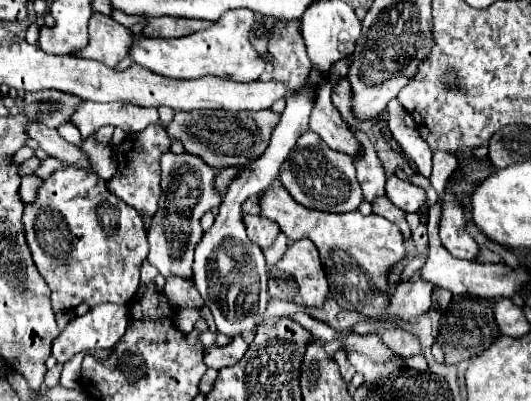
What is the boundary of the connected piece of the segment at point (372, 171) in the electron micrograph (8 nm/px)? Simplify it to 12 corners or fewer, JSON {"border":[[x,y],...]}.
{"border":[[352,131],[360,143],[354,159],[368,203],[384,193],[386,173],[364,131]]}

